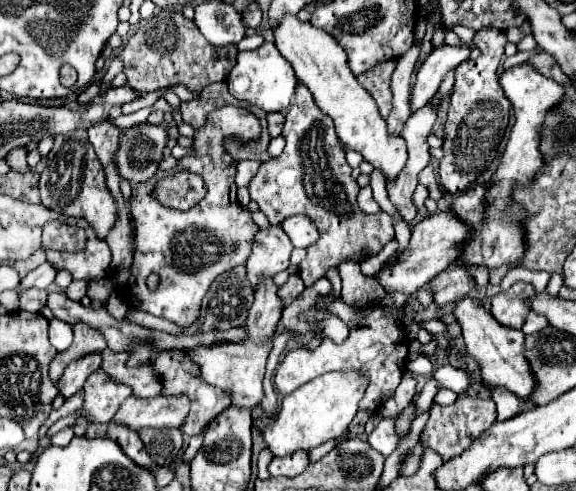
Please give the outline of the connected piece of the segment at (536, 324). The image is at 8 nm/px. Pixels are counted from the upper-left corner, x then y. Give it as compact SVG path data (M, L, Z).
M531 310L529 316L527 316L527 322L525 322L525 326L521 330L525 334L533 334L533 332L543 330L543 326L547 326L547 320L543 318L543 314L535 314L535 310Z

